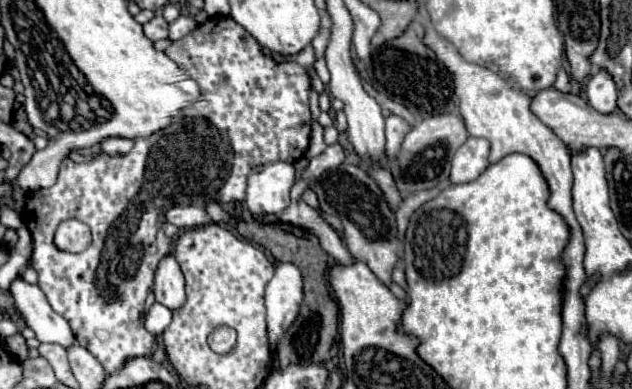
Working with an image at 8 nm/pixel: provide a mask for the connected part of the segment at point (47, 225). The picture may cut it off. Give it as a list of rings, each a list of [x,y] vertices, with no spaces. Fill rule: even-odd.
[[[211,17],[189,31],[185,37],[169,41],[163,53],[171,57],[189,79],[197,81],[201,87],[199,99],[193,105],[181,109],[169,127],[159,129],[147,137],[137,137],[133,141],[133,149],[125,155],[111,157],[101,153],[97,159],[87,163],[75,163],[69,157],[63,159],[57,183],[49,189],[31,193],[21,215],[25,217],[33,237],[31,265],[39,275],[37,285],[47,295],[51,307],[67,319],[75,339],[85,349],[89,349],[109,373],[115,373],[115,369],[119,369],[127,357],[147,357],[153,349],[155,337],[145,331],[143,315],[157,263],[161,257],[171,253],[171,239],[167,239],[163,233],[163,211],[173,205],[205,207],[205,203],[211,201],[243,201],[251,167],[273,161],[295,163],[303,157],[311,139],[309,69],[315,63],[313,45],[289,55],[289,65],[279,65],[265,53],[265,47],[231,17]],[[65,219],[77,219],[89,225],[93,233],[91,249],[85,249],[77,255],[55,247],[53,235],[59,223]]]

